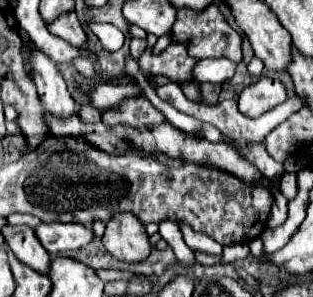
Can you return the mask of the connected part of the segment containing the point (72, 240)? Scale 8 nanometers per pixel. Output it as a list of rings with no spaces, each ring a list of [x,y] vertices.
[[[39,224],[35,234],[49,254],[79,250],[95,238],[93,230],[83,224]]]

